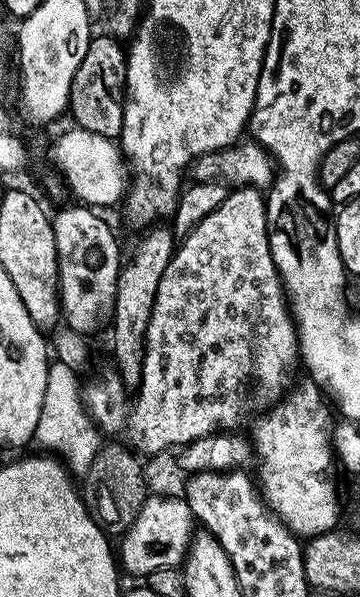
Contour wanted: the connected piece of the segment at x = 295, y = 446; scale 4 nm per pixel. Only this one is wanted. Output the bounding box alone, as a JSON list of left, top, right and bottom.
[250,382,340,537]

